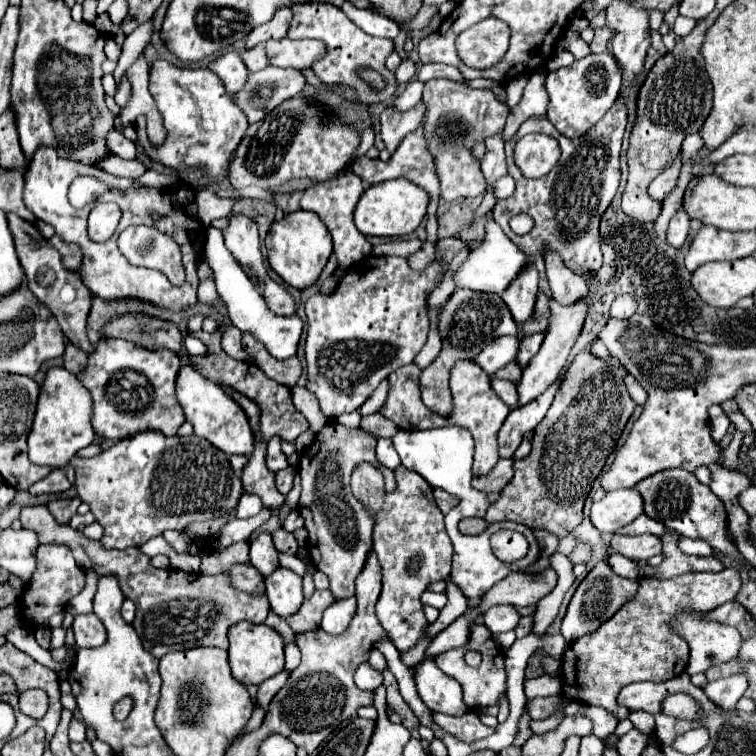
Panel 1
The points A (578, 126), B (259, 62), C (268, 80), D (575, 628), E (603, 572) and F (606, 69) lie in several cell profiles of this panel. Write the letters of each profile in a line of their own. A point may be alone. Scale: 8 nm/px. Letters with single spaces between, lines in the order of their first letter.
A F
B
C
D E

